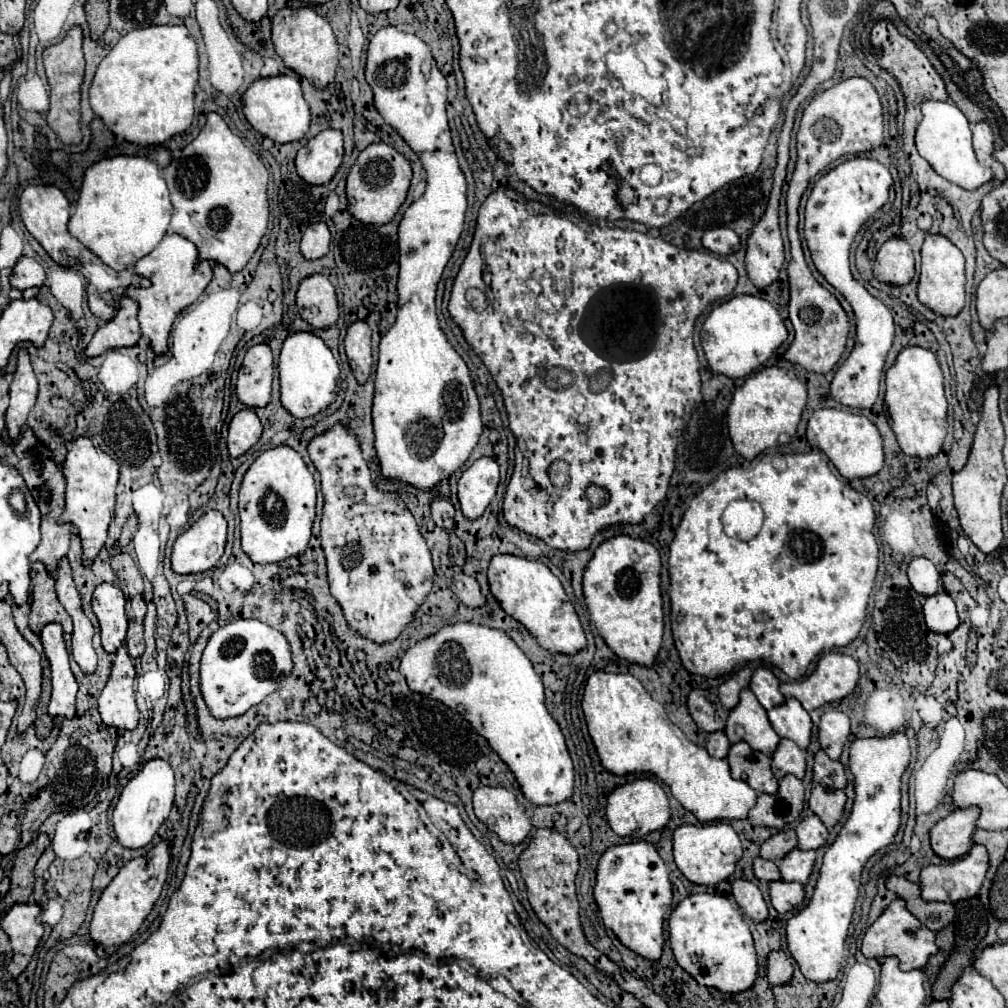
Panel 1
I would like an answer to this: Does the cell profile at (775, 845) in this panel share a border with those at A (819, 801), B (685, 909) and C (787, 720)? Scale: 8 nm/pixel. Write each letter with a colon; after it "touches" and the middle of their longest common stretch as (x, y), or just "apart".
A: apart
B: apart
C: apart

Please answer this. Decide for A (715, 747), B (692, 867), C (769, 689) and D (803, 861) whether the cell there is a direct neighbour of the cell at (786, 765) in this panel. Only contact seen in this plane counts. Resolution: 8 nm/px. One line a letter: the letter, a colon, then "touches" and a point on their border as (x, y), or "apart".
A: apart
B: apart
C: apart
D: apart

